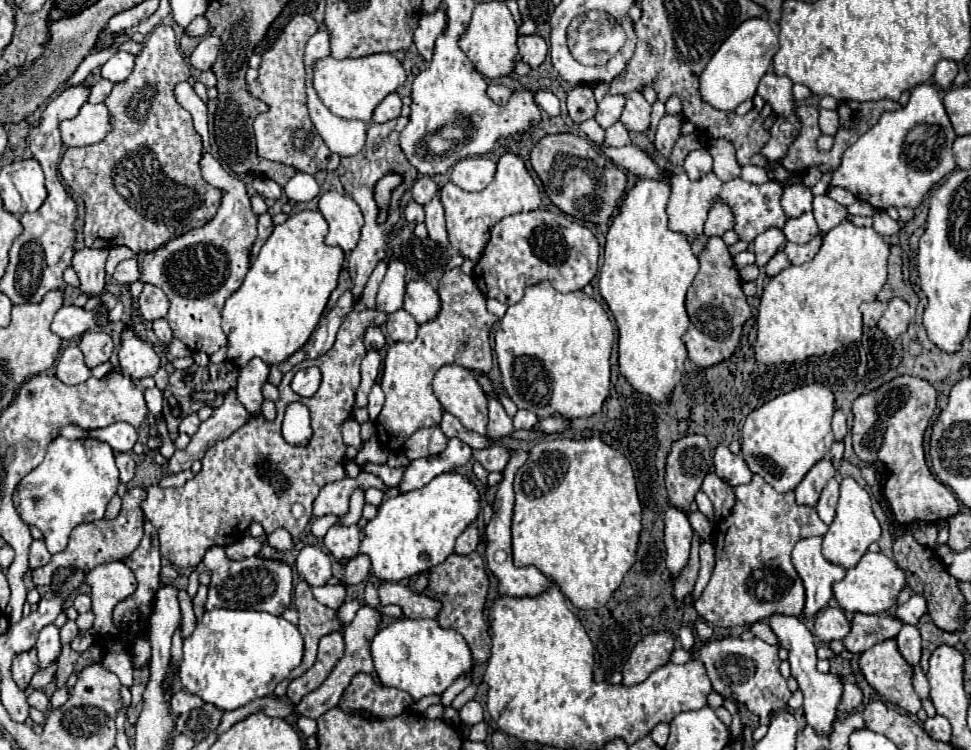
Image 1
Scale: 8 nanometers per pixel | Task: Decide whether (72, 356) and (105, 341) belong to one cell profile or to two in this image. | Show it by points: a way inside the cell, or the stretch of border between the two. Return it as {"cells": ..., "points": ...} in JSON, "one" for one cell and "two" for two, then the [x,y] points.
{"cells":"two","points":[[77,342],[79,344],[79,348],[82,350],[85,366],[88,366],[91,370]]}

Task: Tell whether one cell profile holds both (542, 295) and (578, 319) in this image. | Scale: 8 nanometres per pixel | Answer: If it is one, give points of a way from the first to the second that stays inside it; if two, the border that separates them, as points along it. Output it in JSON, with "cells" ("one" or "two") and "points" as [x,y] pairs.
{"cells":"one","points":[[553,321]]}

